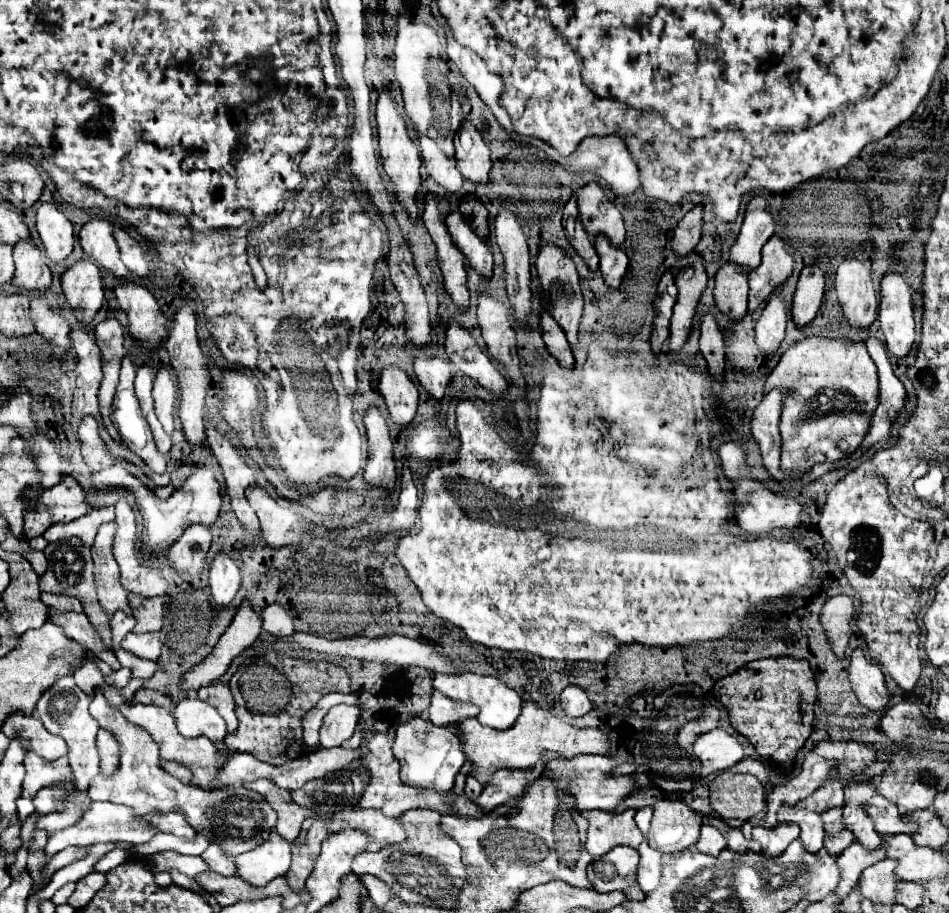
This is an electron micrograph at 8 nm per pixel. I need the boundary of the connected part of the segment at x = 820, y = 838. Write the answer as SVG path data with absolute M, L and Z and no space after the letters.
M782 807L778 811L778 823L792 823L800 827L800 841L808 853L818 853L824 843L824 829L818 813L798 807Z

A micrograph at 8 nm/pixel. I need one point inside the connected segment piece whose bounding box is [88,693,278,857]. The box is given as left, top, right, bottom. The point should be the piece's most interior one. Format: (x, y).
(229, 816)

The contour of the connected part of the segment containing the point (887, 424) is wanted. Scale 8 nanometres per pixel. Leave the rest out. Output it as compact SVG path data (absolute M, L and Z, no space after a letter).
M868 339L866 341L868 353L874 359L878 367L878 377L880 377L880 405L874 413L874 421L870 425L870 431L856 455L864 455L874 443L878 441L888 441L890 439L890 429L904 409L906 403L906 389L900 383L900 379L892 373L892 365L886 355L886 347L878 339Z

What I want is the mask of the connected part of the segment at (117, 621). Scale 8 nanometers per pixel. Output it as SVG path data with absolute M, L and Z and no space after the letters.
M114 613L110 617L110 627L112 627L112 649L120 649L120 641L134 629L134 617L128 617L126 613Z

